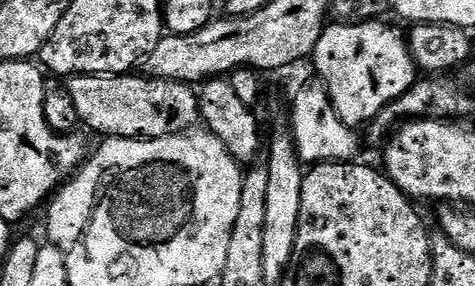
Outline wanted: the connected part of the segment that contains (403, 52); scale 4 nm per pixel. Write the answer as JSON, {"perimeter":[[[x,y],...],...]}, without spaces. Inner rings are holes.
{"perimeter":[[[384,20],[325,25],[316,45],[315,62],[319,81],[328,90],[334,112],[338,112],[342,124],[353,128],[367,127],[378,112],[398,100],[418,80],[405,31],[387,26]]]}

